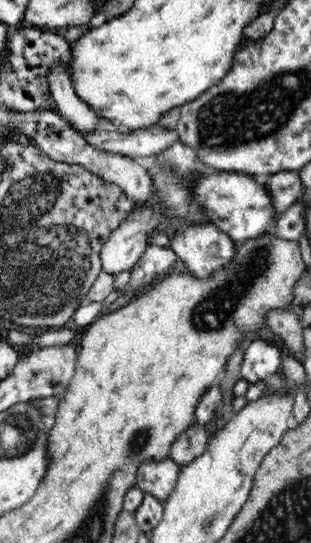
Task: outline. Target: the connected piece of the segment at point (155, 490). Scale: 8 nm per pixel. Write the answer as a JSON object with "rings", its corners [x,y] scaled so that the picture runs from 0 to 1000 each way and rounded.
{"rings":[[[537,842],[518,849],[473,847],[444,856],[437,890],[527,930],[543,910],[566,895],[576,875],[576,855]]]}

